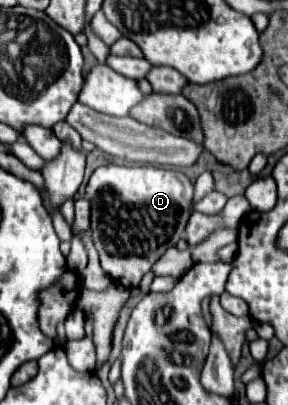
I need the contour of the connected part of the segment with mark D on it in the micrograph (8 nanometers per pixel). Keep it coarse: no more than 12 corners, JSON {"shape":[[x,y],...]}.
{"shape":[[105,165],[85,195],[103,271],[135,289],[181,239],[193,183]]}

